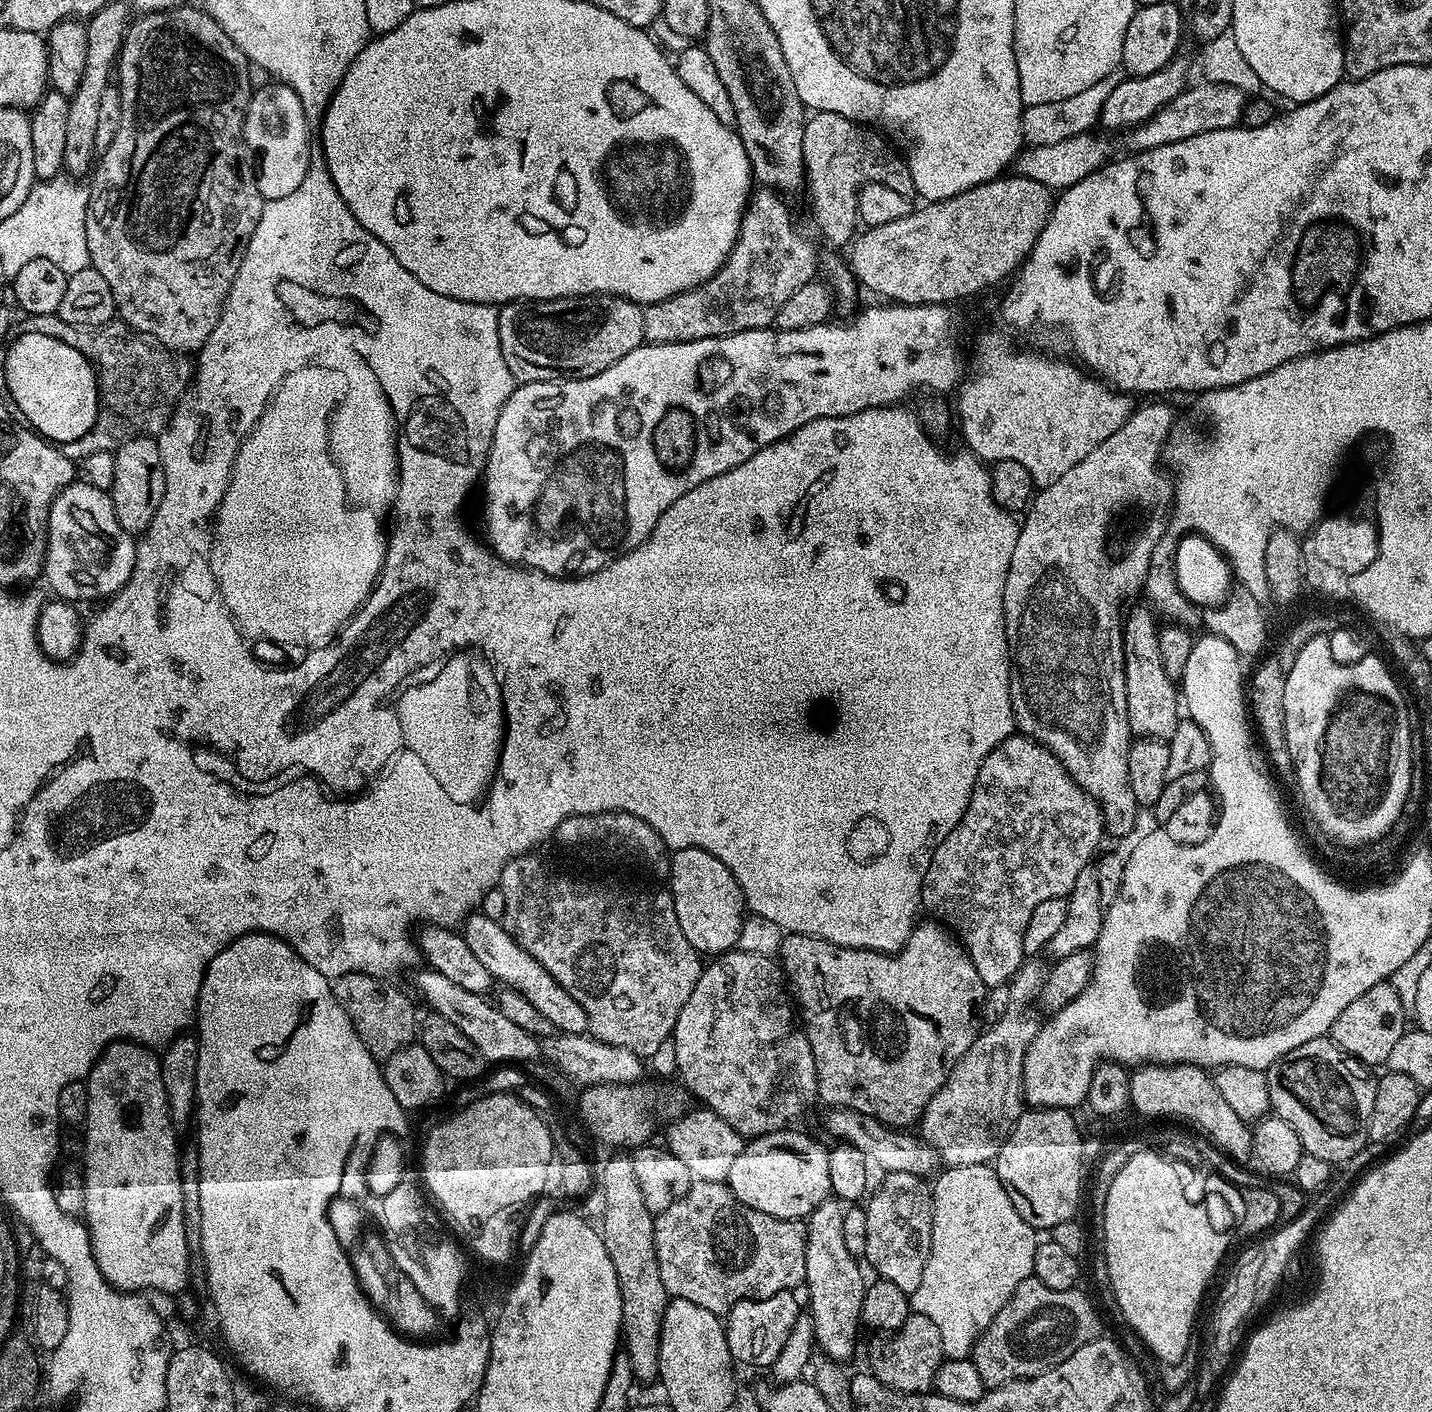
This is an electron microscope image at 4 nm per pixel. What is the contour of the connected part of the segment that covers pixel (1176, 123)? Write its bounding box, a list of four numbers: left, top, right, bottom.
[1122,82,1246,154]

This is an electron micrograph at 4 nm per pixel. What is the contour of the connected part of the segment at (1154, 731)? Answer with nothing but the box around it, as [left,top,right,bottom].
[1123,607,1182,742]

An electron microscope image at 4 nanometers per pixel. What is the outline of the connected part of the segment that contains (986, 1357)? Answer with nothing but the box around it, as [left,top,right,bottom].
[970,1275,1101,1389]

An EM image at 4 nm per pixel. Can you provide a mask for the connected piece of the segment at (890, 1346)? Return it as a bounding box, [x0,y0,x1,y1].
[870,1312,945,1392]

